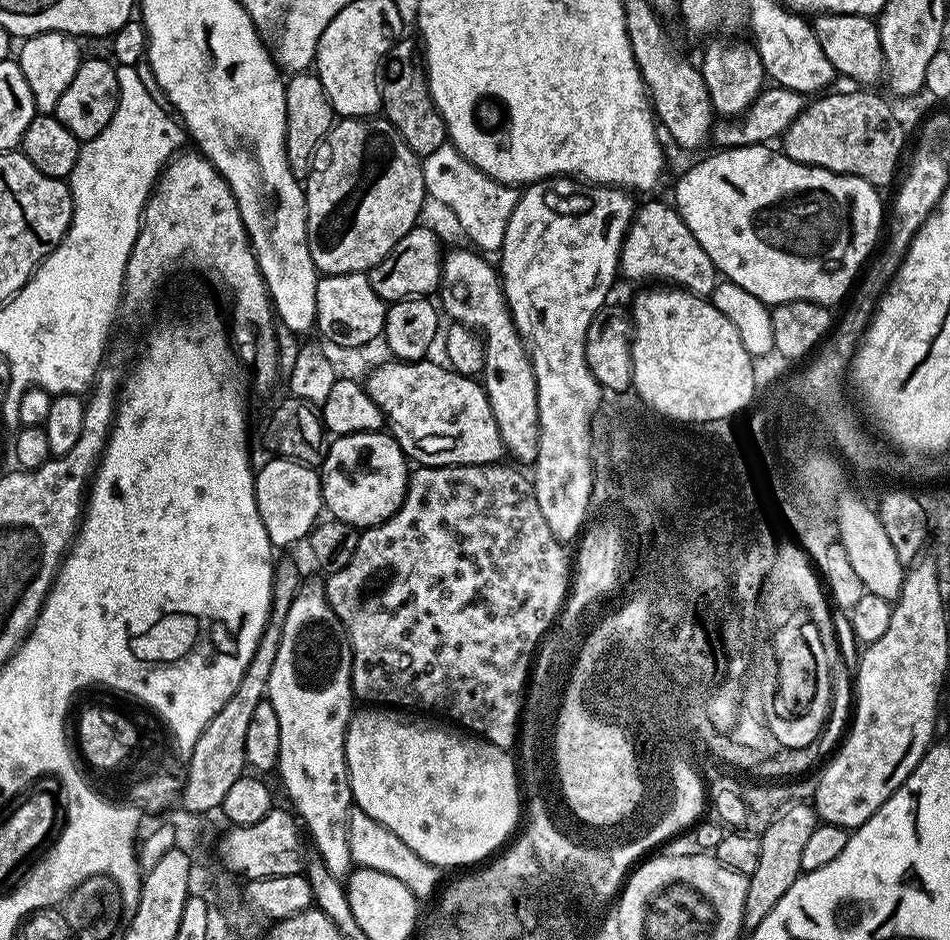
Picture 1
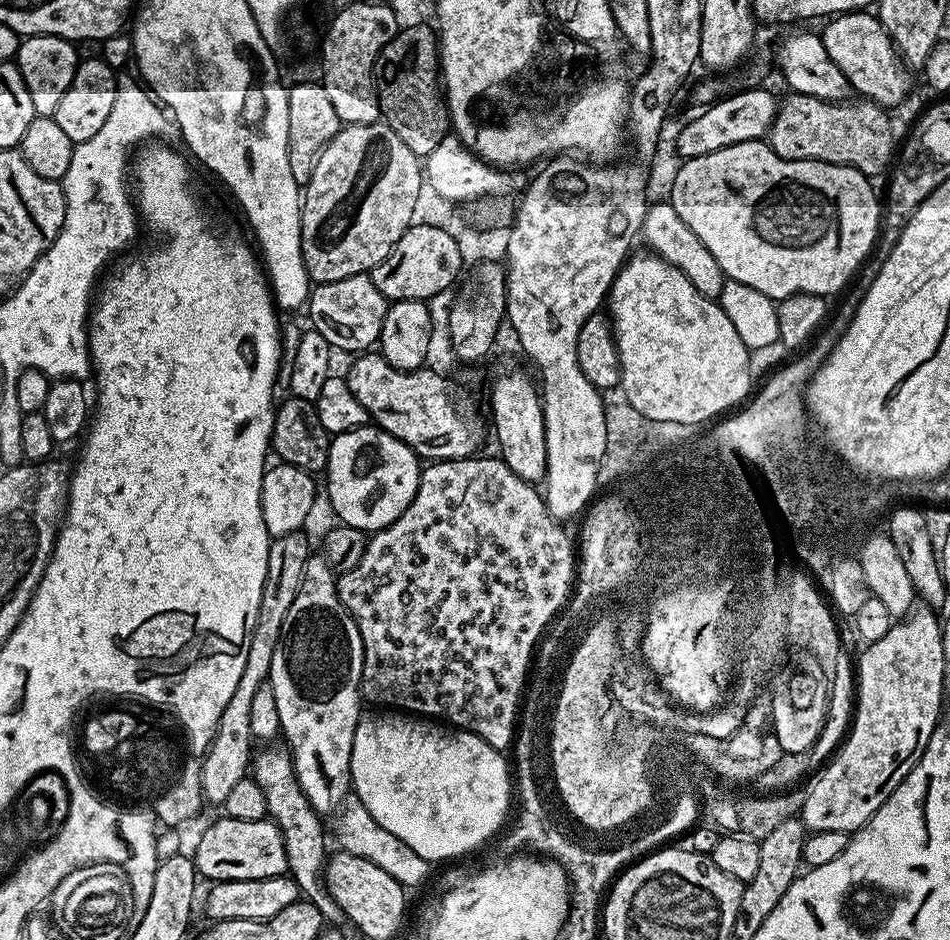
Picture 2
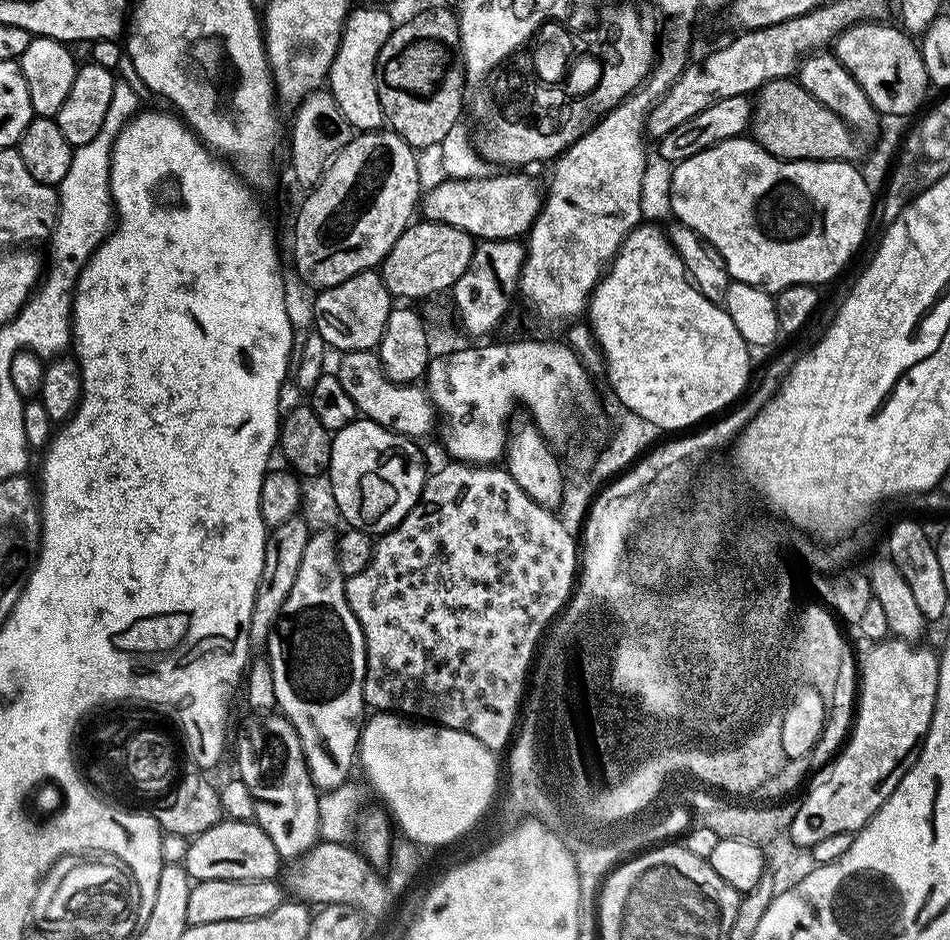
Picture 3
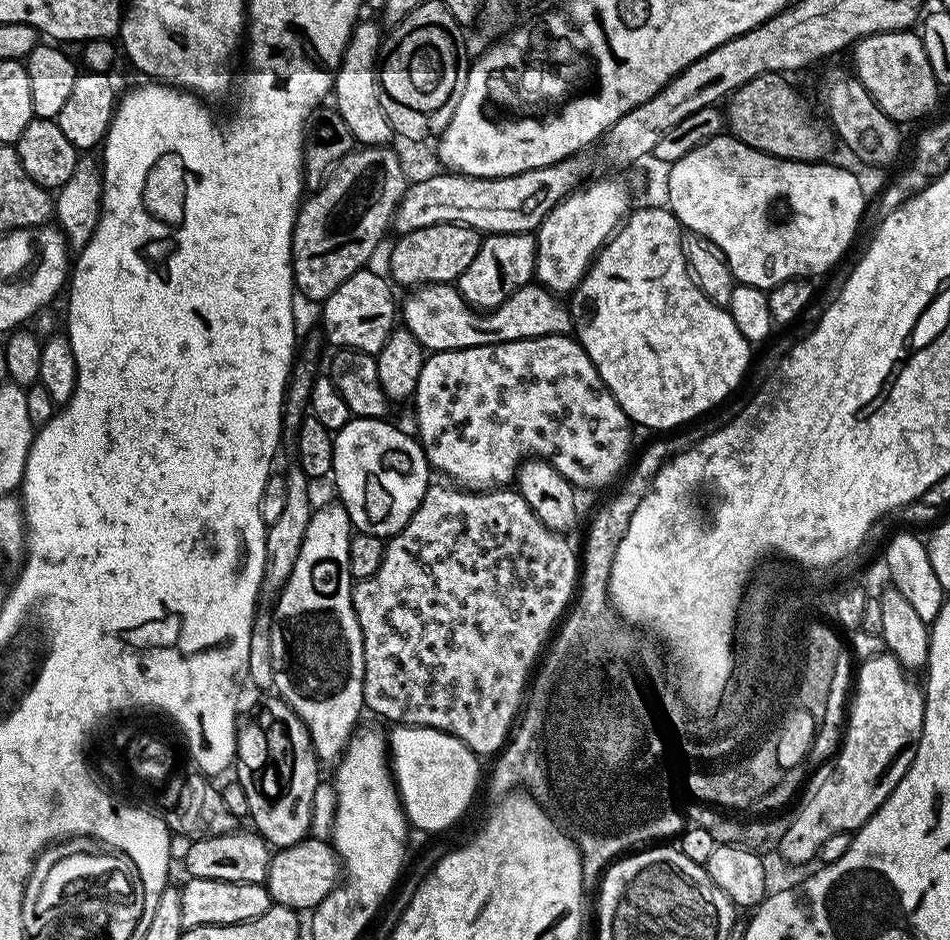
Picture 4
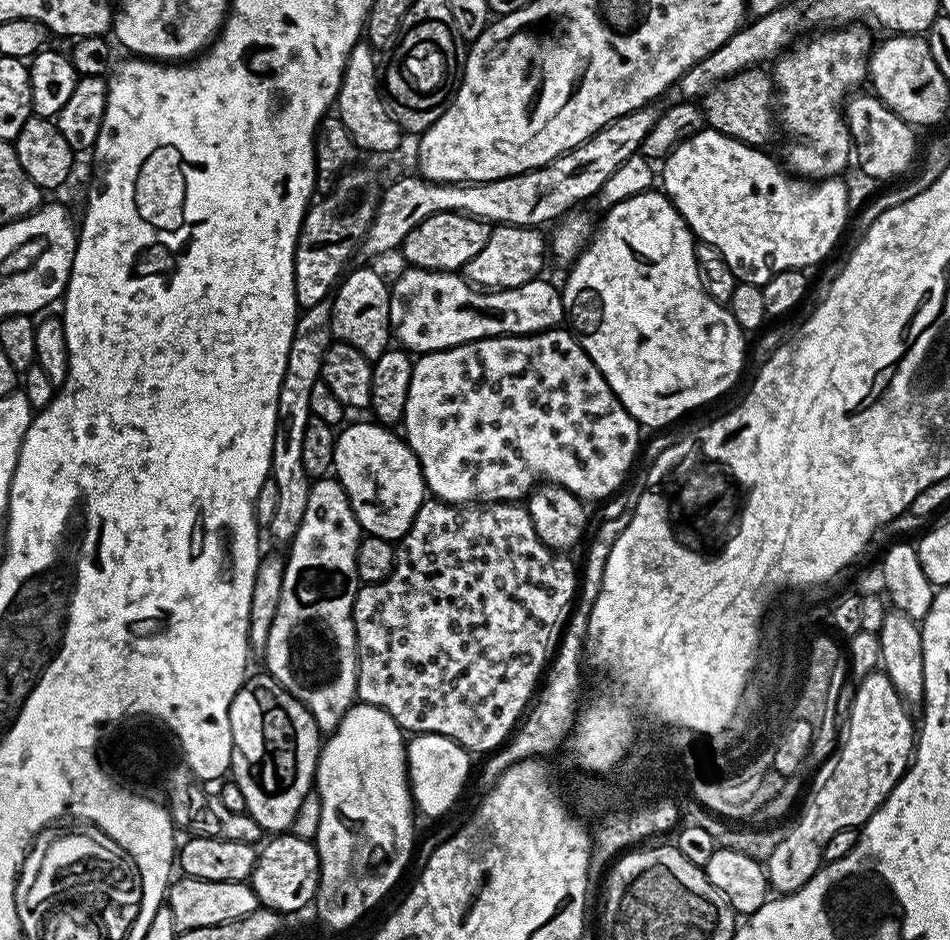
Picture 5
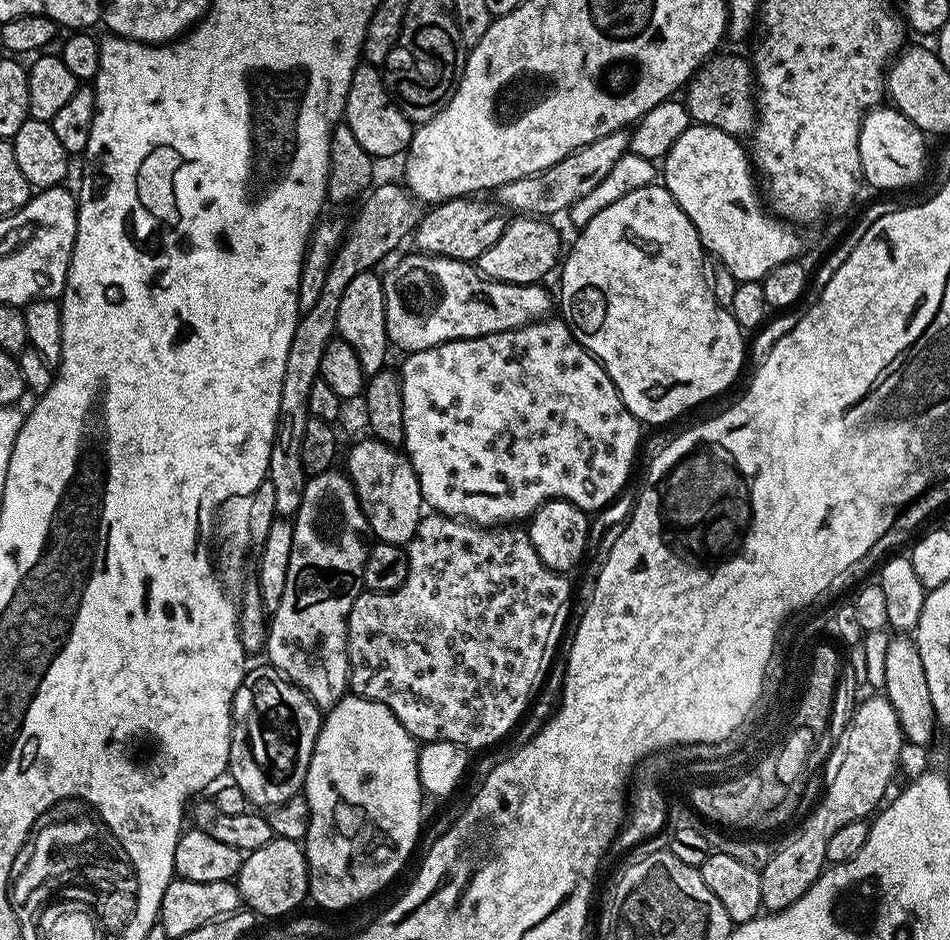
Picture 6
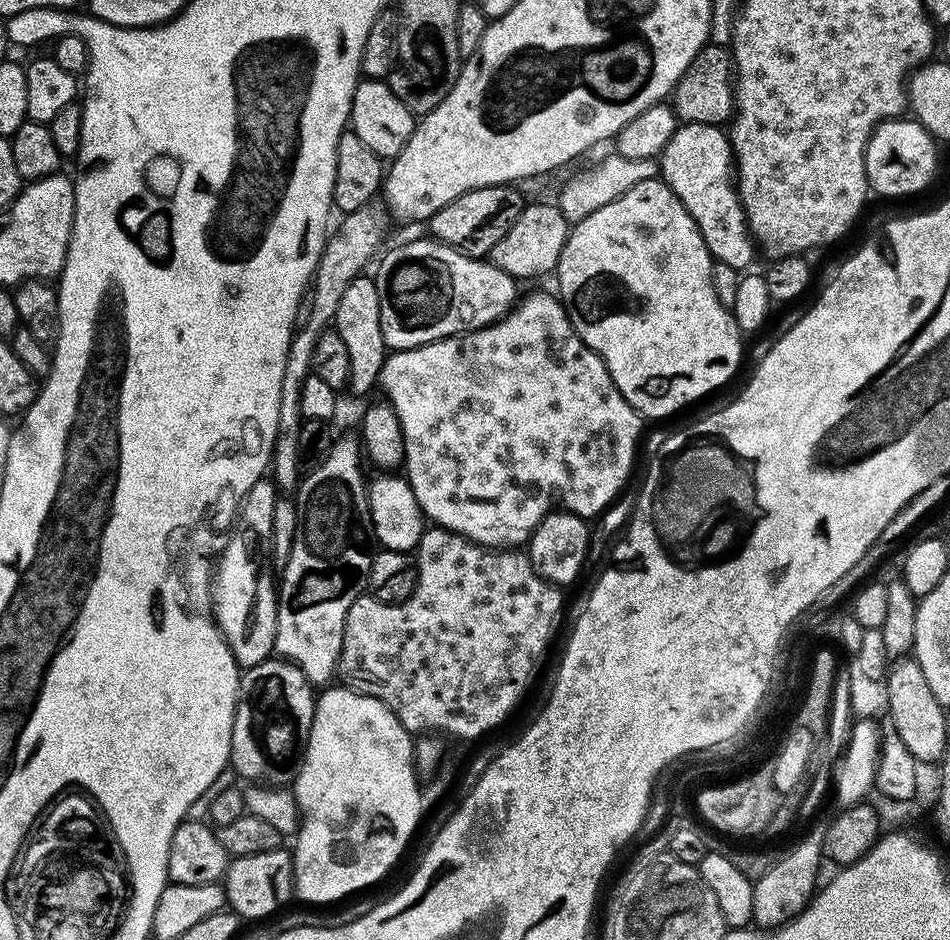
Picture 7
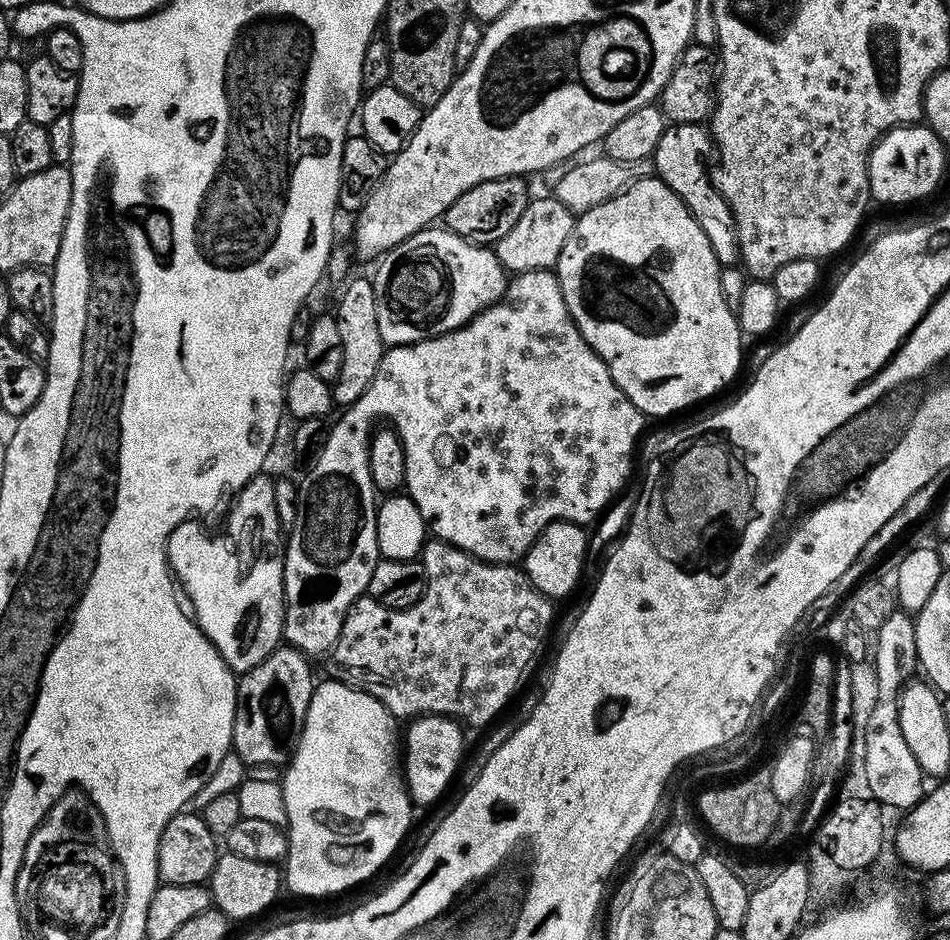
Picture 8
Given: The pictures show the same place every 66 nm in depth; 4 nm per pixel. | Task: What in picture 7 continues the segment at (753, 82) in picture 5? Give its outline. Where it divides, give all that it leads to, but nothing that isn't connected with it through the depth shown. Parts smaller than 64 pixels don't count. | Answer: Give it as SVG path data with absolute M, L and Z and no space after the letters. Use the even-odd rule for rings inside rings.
M709 42L690 62L670 97L672 109L681 121L689 124L715 124L724 126L731 121L736 107L734 91L734 61L727 47Z

